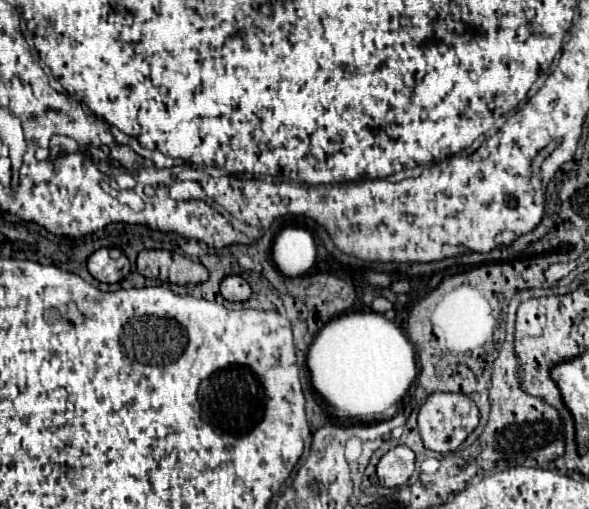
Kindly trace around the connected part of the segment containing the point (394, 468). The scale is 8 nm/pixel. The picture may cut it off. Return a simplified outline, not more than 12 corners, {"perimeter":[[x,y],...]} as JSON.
{"perimeter":[[390,449],[376,467],[384,487],[398,487],[414,473],[414,453]]}

